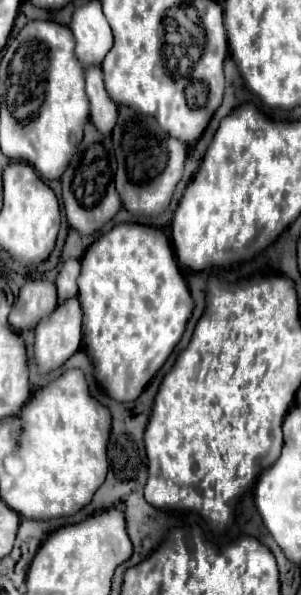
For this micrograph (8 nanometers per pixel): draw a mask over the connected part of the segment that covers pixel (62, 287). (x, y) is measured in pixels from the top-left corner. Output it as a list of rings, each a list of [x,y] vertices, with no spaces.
[[[66,260],[58,278],[56,278],[58,304],[62,304],[68,298],[74,298],[78,294],[78,284],[76,284],[78,274],[80,274],[80,262],[78,260]]]

